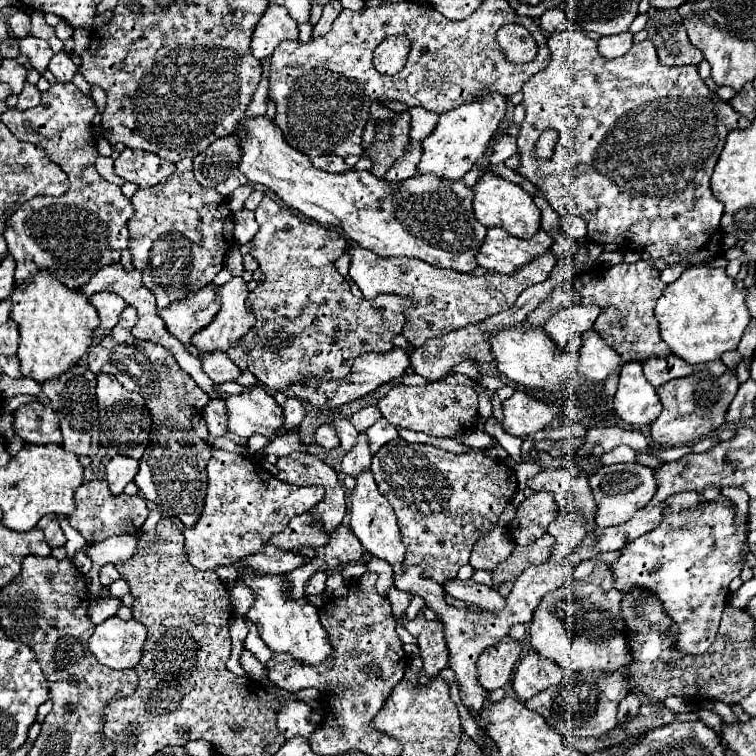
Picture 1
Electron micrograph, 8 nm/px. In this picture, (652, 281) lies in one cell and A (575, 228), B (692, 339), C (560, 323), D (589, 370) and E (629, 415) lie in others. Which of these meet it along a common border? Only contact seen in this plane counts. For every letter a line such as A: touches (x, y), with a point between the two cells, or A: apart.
A: apart
B: touches (659, 322)
C: touches (594, 304)
D: touches (608, 344)
E: touches (631, 360)

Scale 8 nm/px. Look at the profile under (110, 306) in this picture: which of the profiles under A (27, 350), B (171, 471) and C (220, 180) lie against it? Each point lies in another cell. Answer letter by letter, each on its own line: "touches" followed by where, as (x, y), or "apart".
A: touches (97, 316)
B: touches (113, 326)
C: apart

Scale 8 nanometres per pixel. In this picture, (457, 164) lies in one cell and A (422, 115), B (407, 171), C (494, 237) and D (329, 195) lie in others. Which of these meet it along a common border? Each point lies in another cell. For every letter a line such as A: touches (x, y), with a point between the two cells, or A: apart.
A: touches (433, 130)
B: touches (420, 158)
C: apart
D: touches (438, 176)

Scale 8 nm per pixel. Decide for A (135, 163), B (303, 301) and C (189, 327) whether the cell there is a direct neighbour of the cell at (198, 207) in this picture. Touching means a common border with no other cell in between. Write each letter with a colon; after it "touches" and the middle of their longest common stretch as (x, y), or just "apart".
A: touches (160, 183)
B: apart
C: touches (185, 296)

